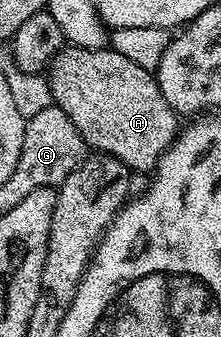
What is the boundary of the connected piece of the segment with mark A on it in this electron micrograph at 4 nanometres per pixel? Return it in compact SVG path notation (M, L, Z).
M65 46L51 61L46 78L53 104L72 120L87 148L117 158L133 172L151 172L180 132L179 116L164 99L155 74L136 65L114 48L86 49Z

